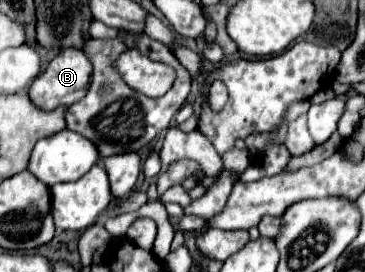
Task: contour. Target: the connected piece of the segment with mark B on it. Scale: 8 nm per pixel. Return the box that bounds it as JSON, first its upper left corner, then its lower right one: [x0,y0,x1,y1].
[28,48,92,110]

